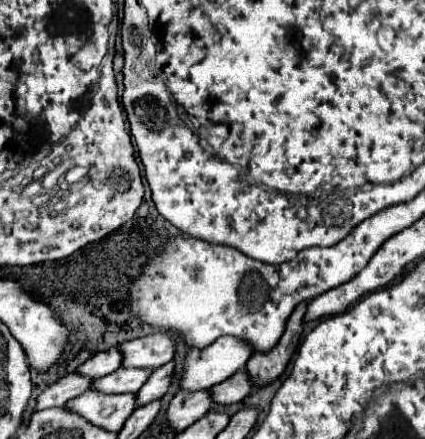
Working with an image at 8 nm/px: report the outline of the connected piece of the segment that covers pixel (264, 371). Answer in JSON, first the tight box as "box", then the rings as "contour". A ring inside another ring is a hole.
{"box":[246,301,308,387],"contour":[[[302,301],[292,317],[288,319],[286,323],[286,331],[284,335],[280,337],[280,341],[270,349],[270,351],[256,351],[252,353],[252,357],[248,359],[246,363],[246,371],[252,375],[252,381],[256,387],[262,387],[270,381],[274,381],[276,377],[280,377],[290,361],[290,357],[294,355],[298,343],[300,343],[300,337],[302,337],[302,331],[304,331],[304,313],[306,313],[306,305],[308,301]]]}

